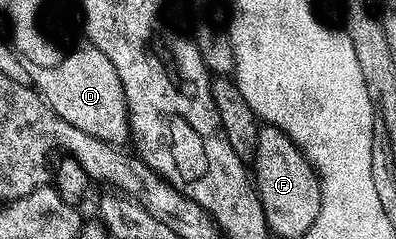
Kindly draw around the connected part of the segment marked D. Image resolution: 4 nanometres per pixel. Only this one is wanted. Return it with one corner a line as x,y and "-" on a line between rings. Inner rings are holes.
85,48
67,52
66,60
56,67
29,66
29,80
64,123
72,123
84,135
92,135
109,145
125,146
130,141
130,112
120,75
116,75
116,67
112,67
104,51

